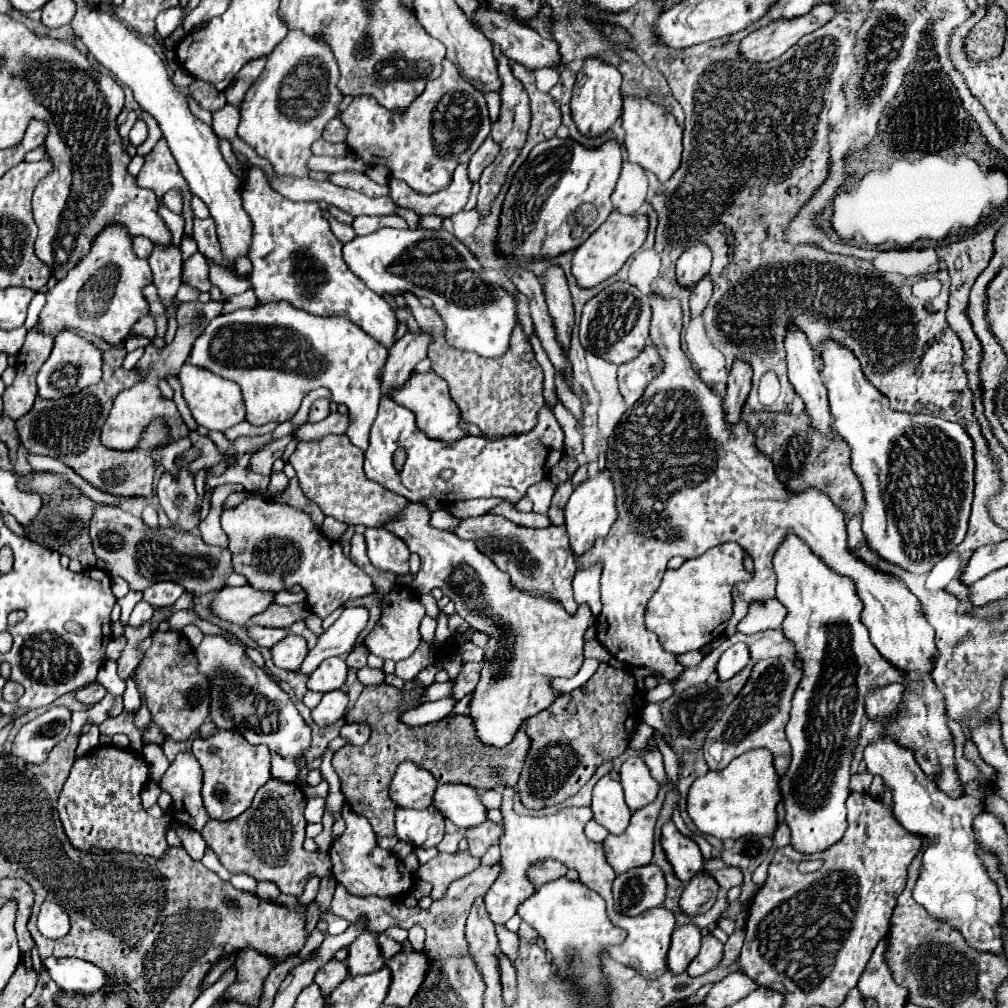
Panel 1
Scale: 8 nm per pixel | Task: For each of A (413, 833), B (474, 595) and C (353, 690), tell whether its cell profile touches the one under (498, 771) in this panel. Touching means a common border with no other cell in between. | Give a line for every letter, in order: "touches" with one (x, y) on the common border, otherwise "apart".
A: touches (394, 821)
B: touches (483, 742)
C: touches (357, 698)

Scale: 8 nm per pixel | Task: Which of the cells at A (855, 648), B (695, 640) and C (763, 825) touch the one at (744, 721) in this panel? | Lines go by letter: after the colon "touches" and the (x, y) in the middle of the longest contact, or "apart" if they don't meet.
A: touches (789, 716)
B: apart
C: touches (751, 750)

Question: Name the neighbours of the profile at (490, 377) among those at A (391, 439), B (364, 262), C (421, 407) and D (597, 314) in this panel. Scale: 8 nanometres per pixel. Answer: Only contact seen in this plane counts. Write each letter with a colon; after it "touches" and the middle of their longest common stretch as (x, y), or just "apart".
A: touches (529, 430)
B: touches (467, 350)
C: touches (448, 389)
D: apart

